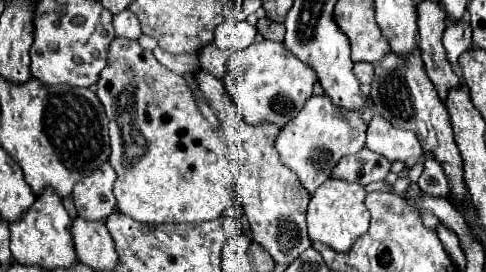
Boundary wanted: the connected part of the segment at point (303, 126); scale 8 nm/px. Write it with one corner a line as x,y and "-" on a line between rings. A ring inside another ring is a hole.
311,96
305,108
285,128
281,128
275,146
281,164
293,170
307,194
313,196
313,192
331,176
333,166
343,156
359,152
365,146
365,130
367,126
361,124
353,112
341,112
339,108
333,108
325,96

